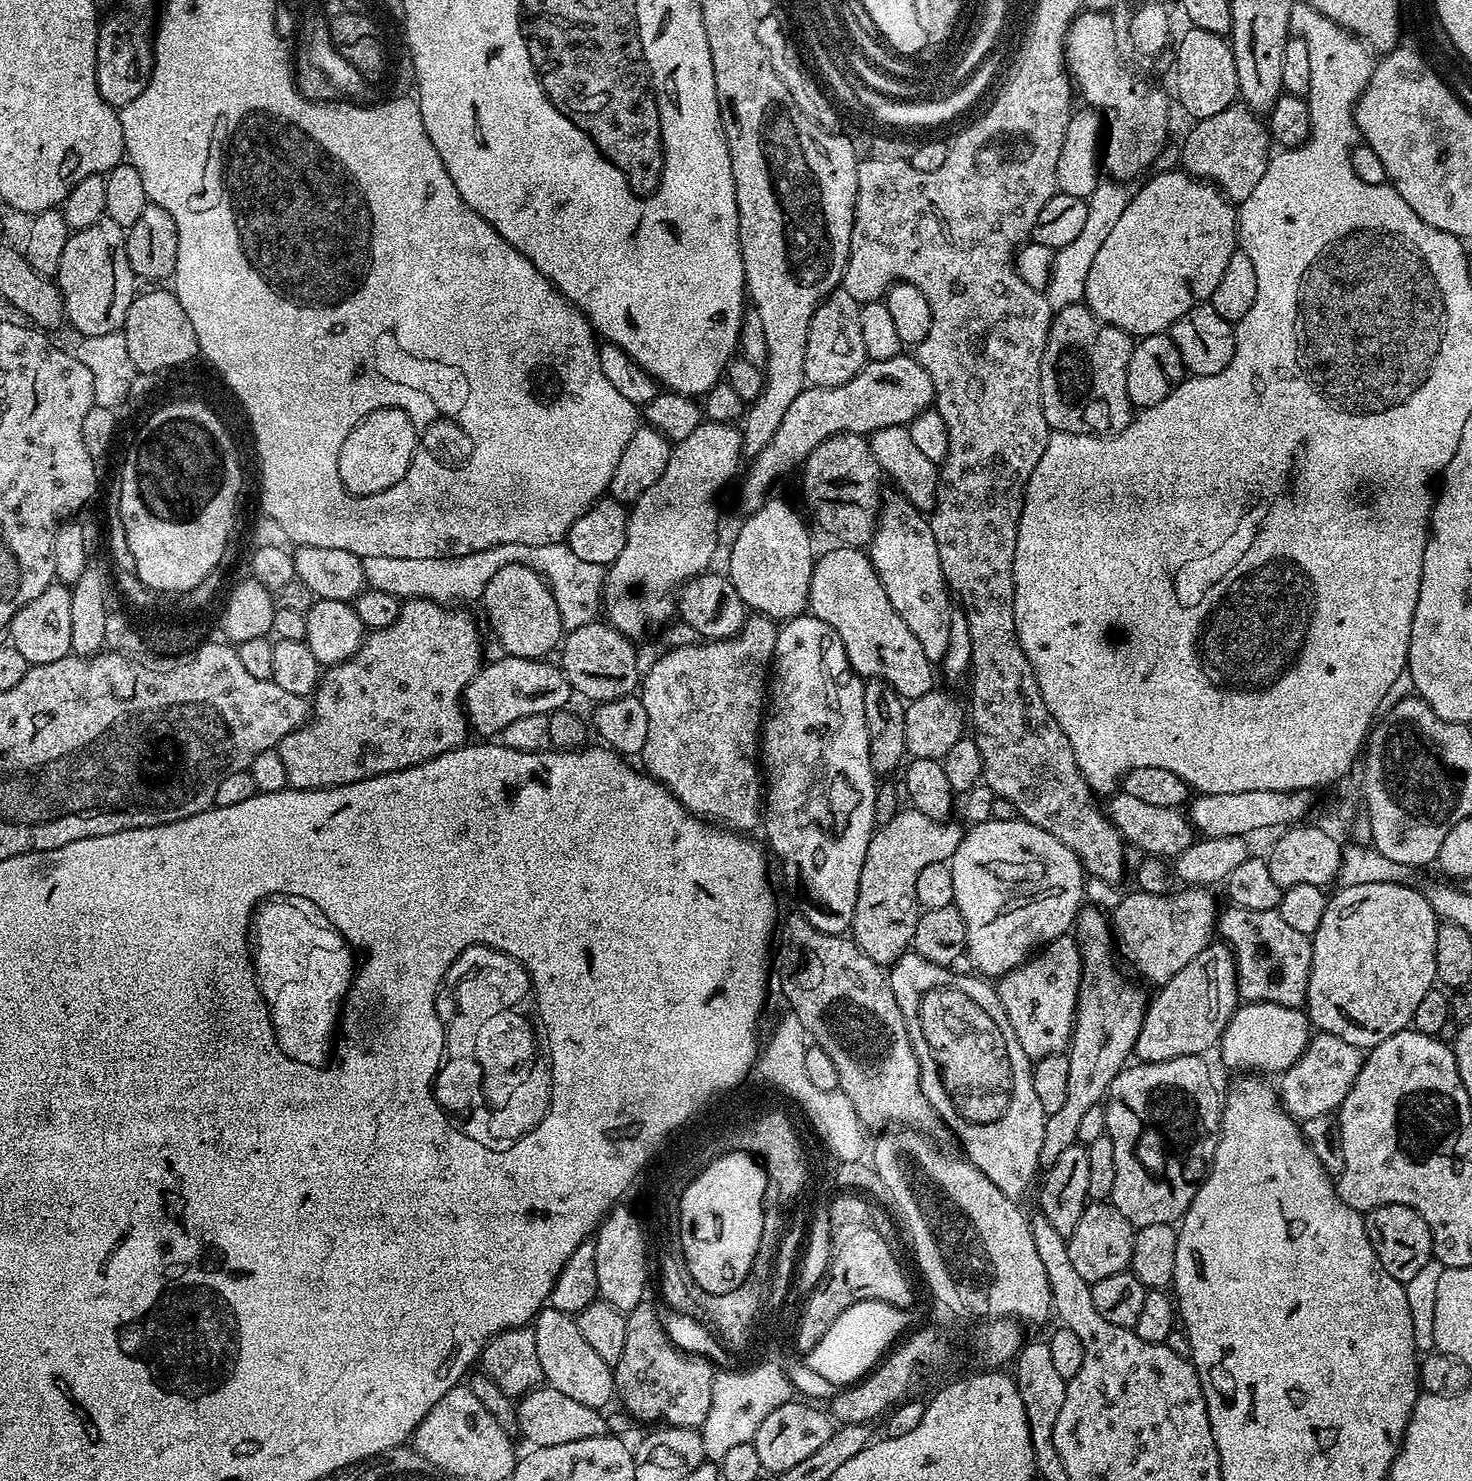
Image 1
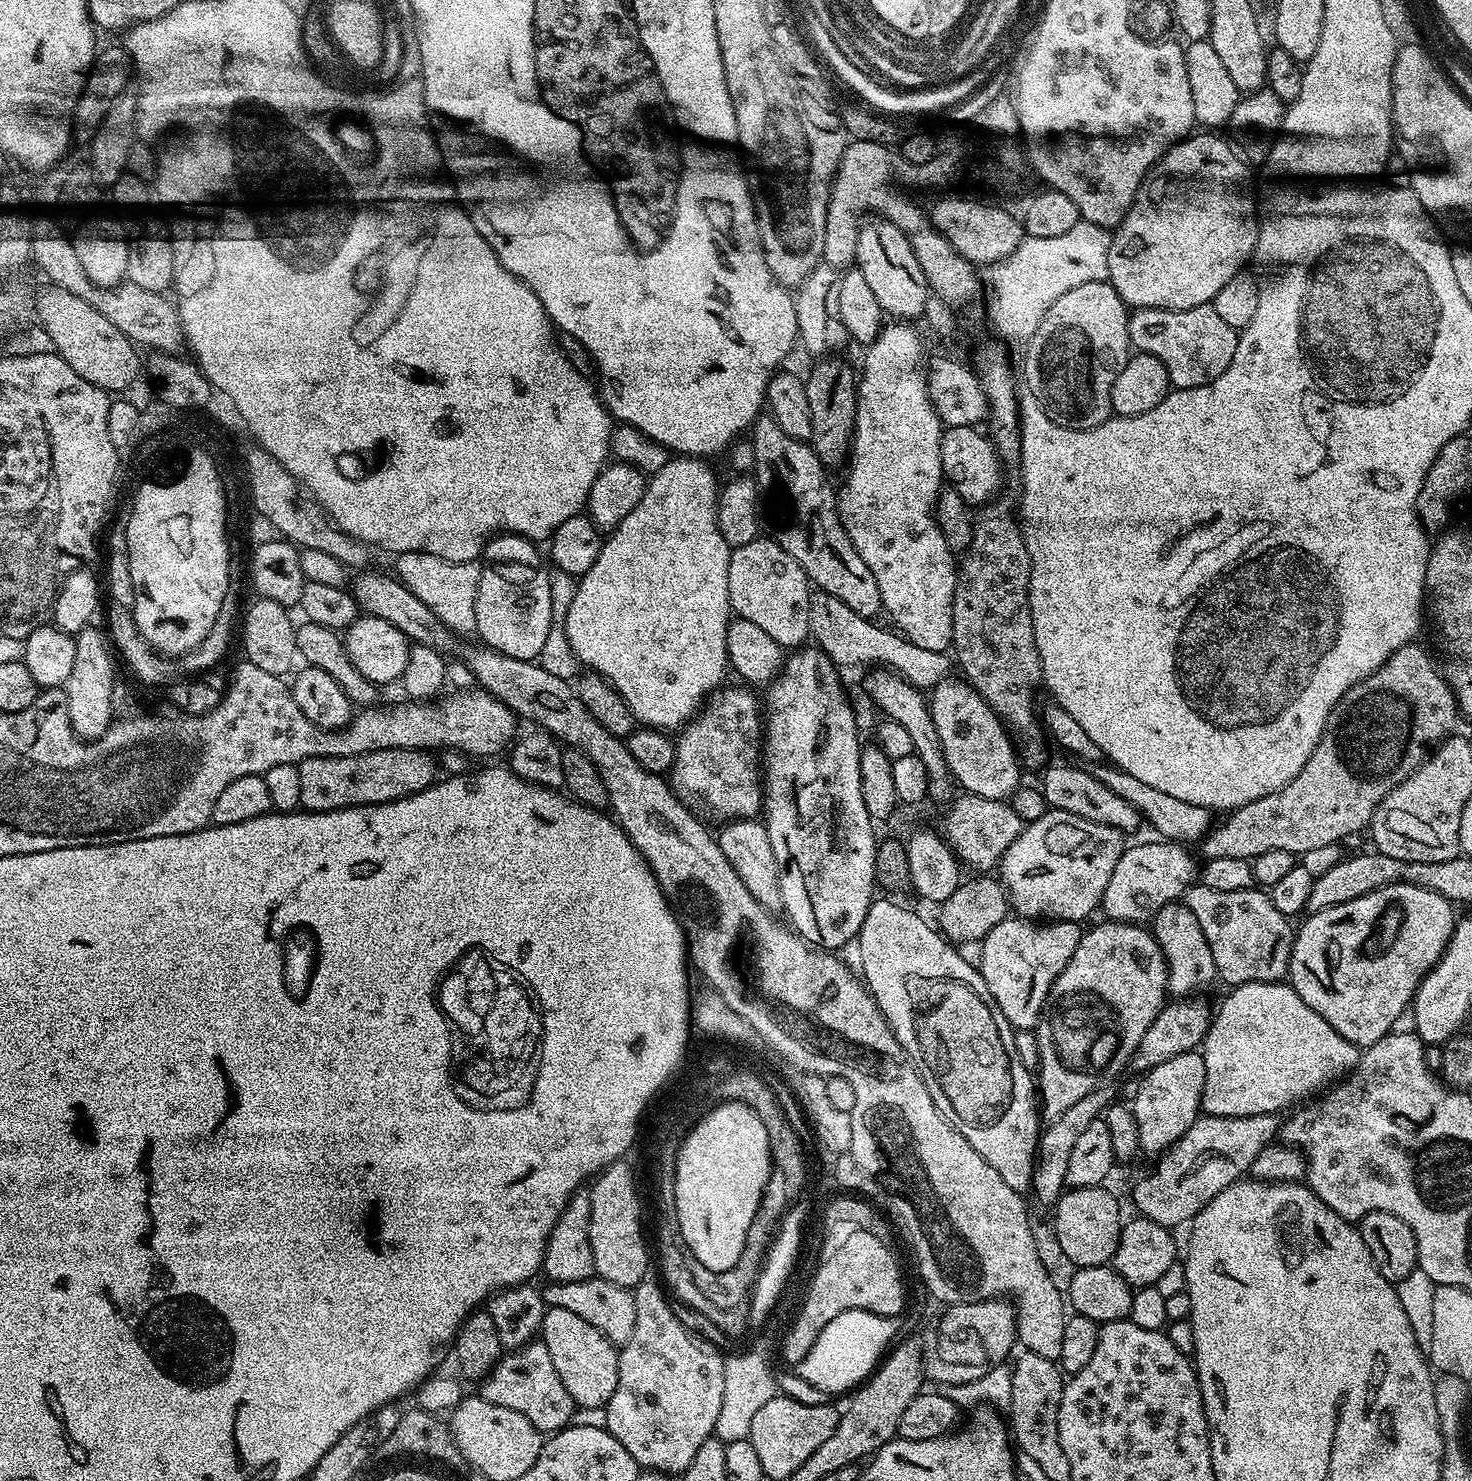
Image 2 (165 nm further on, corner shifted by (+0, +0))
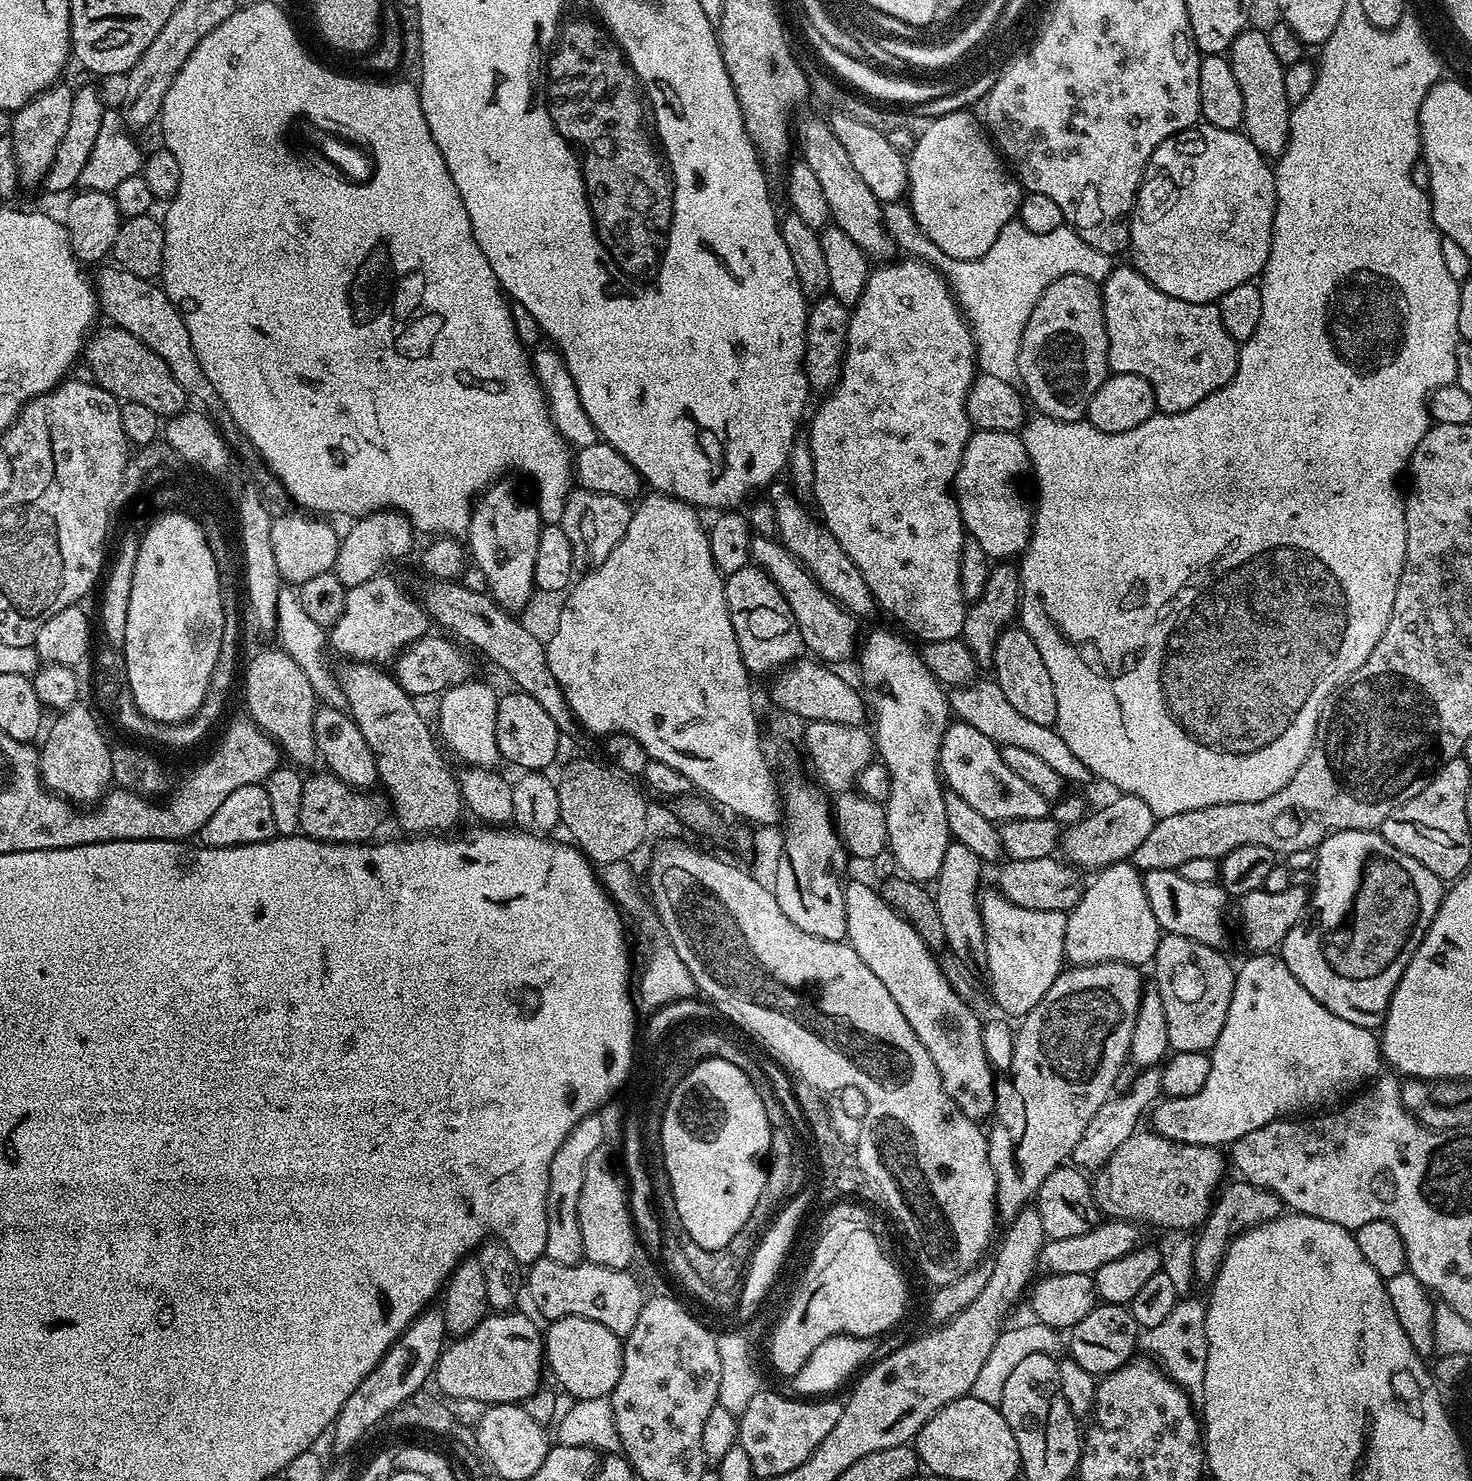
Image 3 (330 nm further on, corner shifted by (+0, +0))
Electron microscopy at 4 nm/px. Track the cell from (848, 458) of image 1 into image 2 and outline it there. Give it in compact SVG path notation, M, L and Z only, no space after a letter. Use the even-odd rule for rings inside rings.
M829 354L817 359L804 380L813 427L810 443L825 466L843 465L852 446L852 427L856 417L857 373L841 357Z

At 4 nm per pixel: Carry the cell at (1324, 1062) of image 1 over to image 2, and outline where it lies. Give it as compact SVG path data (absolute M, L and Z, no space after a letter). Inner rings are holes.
M1203 1114L1197 1116L1190 1130L1186 1130L1186 1134L1182 1134L1182 1138L1178 1138L1178 1142L1171 1144L1157 1159L1160 1161L1157 1162L1156 1169L1146 1173L1133 1186L1132 1200L1137 1208L1135 1211L1146 1219L1173 1230L1179 1229L1179 1224L1187 1225L1196 1219L1199 1212L1215 1196L1222 1194L1226 1186L1230 1186L1235 1180L1245 1179L1251 1173L1254 1158L1258 1158L1258 1154L1262 1154L1264 1147L1277 1139L1281 1123L1281 1117L1276 1114L1258 1114L1246 1118L1226 1118Z

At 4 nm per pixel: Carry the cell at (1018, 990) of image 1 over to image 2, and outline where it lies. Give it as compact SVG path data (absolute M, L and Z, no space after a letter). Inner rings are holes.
M1028 918L1004 919L1000 925L994 926L986 934L983 939L982 962L979 970L986 986L990 986L990 994L994 994L994 1002L998 1002L998 1010L1006 1014L1013 1029L1035 1029L1036 1023L1040 1020L1040 1011L1044 1009L1044 1003L1052 989L1052 983L1058 978L1058 974L1062 974L1066 962L1070 962L1081 935L1081 925L1070 920L1033 922Z

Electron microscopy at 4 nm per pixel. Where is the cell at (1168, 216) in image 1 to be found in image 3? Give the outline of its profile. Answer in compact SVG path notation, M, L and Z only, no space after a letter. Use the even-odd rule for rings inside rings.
M1197 123L1194 128L1187 128L1166 138L1166 142L1162 142L1148 160L1148 168L1144 171L1144 180L1140 183L1139 192L1136 193L1136 207L1133 208L1130 217L1132 229L1128 232L1128 239L1130 253L1132 252L1131 263L1154 287L1162 290L1162 294L1170 294L1170 298L1182 298L1182 302L1211 304L1219 301L1220 296L1226 294L1226 290L1234 290L1234 286L1242 286L1255 281L1264 271L1270 254L1275 213L1276 173L1273 165L1254 146L1254 142L1250 142L1243 131L1222 130L1213 124Z

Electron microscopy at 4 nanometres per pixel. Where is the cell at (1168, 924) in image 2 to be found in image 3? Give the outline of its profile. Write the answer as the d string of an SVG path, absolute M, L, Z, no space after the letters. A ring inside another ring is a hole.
M1182 934L1161 935L1154 961L1154 985L1166 1010L1172 1052L1211 1053L1218 1042L1218 1034L1222 1034L1222 1026L1226 1026L1226 1014L1230 1014L1230 998L1237 974L1234 964L1232 968L1224 954L1194 938L1182 938Z

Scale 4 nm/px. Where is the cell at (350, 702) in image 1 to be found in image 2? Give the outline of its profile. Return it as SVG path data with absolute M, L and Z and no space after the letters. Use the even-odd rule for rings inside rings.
M383 748L346 758L306 758L298 766L302 789L300 808L309 812L333 812L367 804L385 804L418 794L432 785L438 776L437 761L432 761L428 756L431 755L423 748Z

